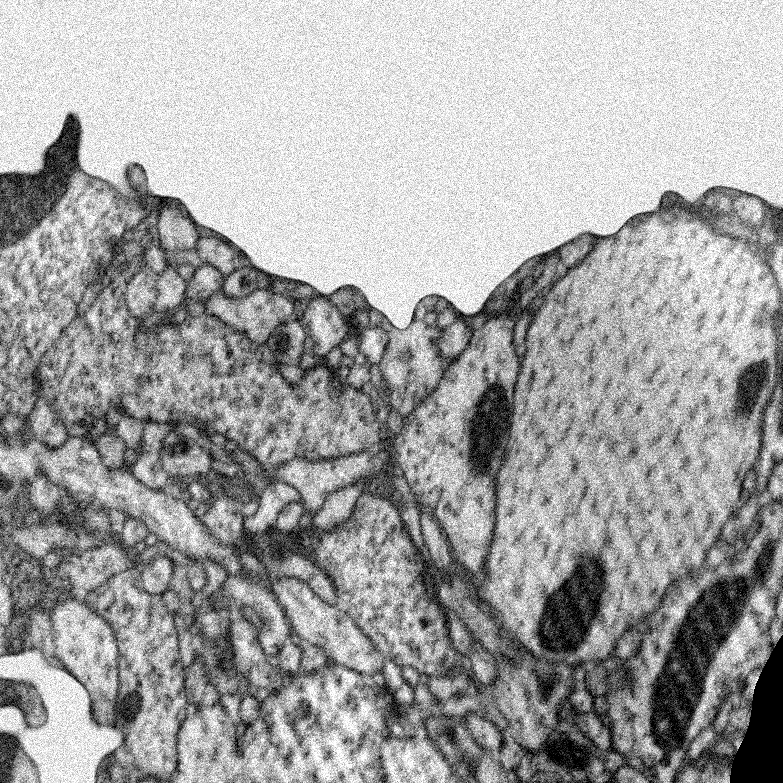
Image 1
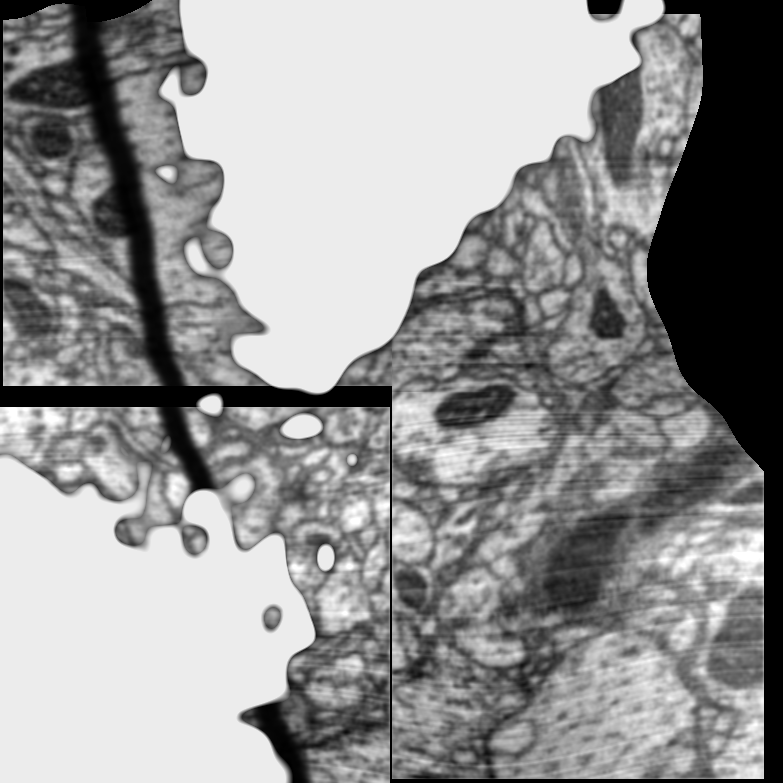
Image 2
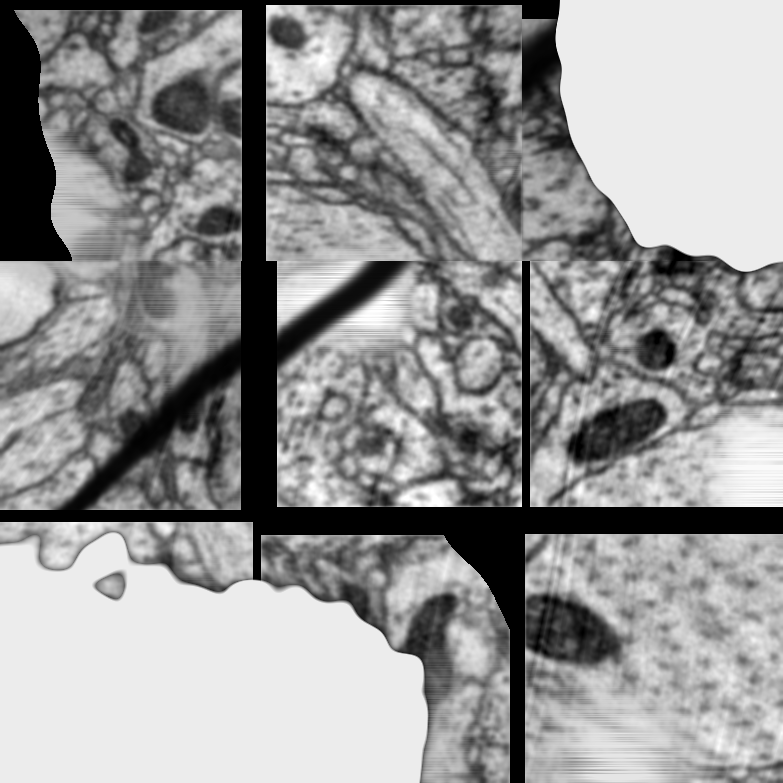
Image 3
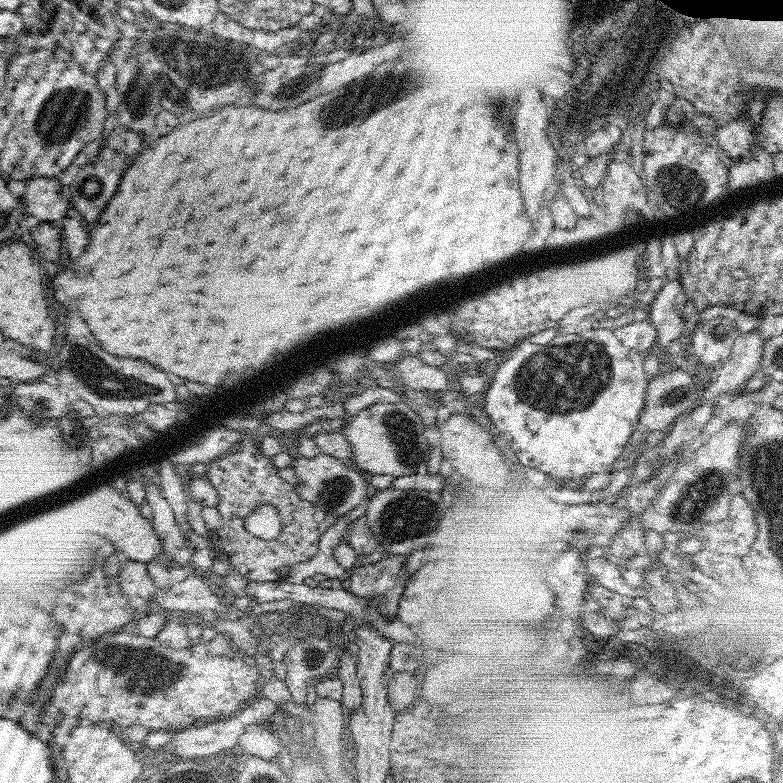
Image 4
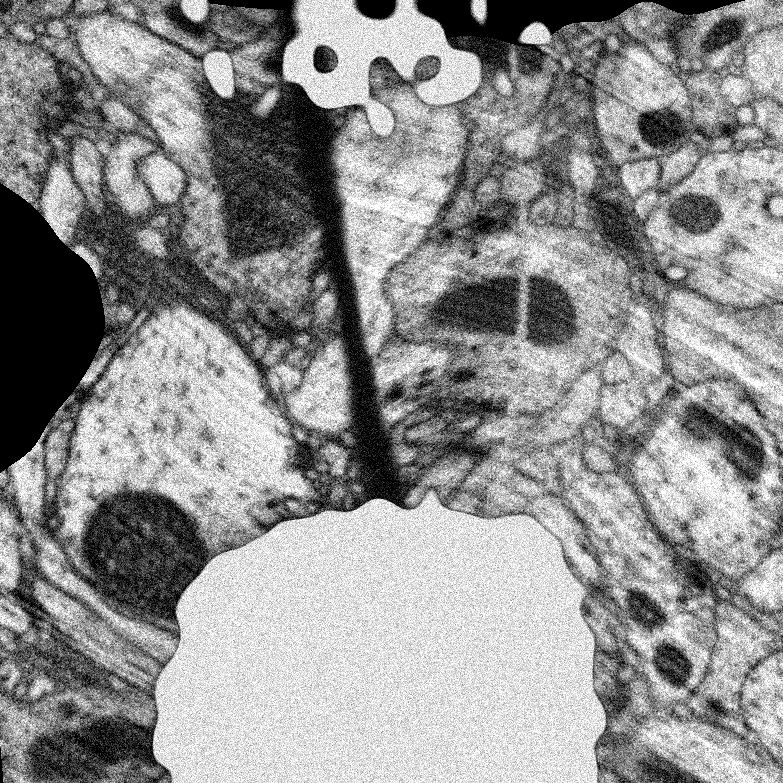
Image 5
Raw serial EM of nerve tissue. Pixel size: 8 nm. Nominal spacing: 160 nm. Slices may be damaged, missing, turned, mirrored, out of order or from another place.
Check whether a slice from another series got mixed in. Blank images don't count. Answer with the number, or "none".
5

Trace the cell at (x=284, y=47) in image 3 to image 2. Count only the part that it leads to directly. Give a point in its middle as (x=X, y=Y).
(x=469, y=421)

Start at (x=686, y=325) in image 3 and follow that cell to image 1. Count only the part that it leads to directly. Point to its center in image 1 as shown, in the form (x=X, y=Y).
(x=411, y=366)

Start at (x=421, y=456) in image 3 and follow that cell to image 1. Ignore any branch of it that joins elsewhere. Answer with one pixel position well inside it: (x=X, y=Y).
(x=256, y=315)

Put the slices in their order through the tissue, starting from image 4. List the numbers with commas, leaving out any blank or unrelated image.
4, 2, 1, 3

